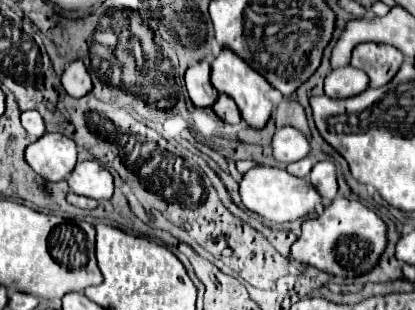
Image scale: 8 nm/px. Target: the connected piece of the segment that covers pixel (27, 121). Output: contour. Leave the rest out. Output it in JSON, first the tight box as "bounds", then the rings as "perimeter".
{"bounds":[22,110,44,140],"perimeter":[[[30,110],[30,112],[22,112],[22,126],[24,130],[30,134],[32,140],[38,140],[44,134],[44,120],[38,112]]]}

